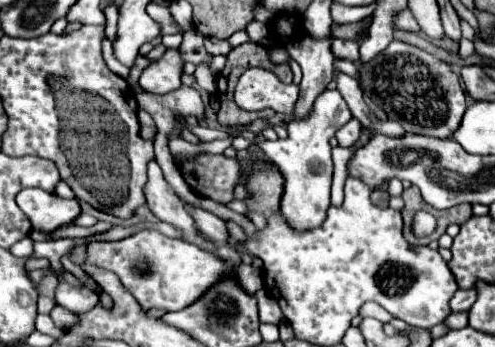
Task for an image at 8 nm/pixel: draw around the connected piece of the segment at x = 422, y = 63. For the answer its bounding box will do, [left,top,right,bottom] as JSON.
[356,41,466,139]

